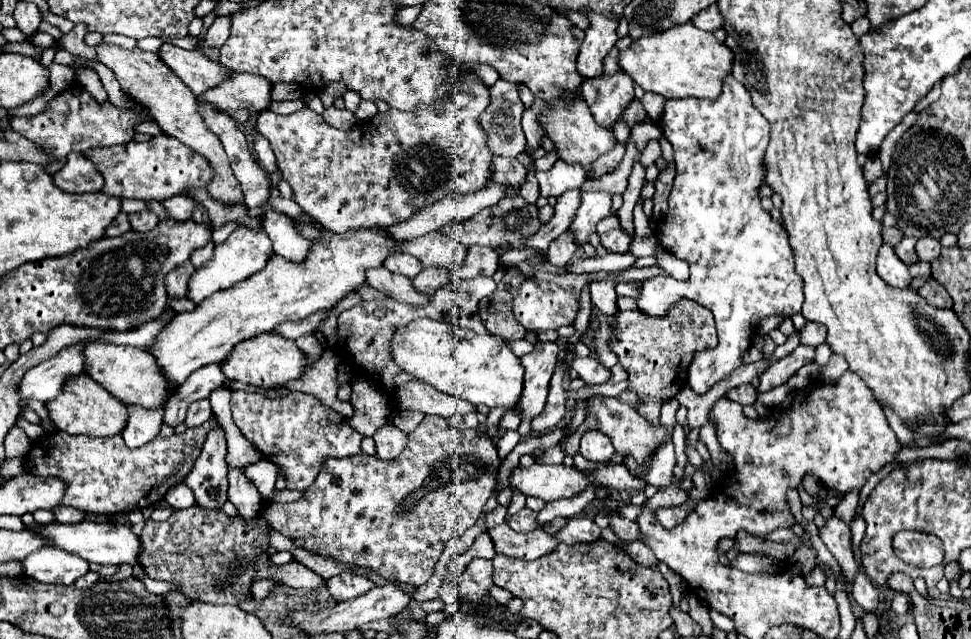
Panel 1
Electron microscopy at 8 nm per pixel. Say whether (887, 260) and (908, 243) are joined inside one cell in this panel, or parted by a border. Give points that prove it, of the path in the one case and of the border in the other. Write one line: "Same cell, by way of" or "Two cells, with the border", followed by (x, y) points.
Two cells, with the border (894, 247), (897, 256), (909, 267)

